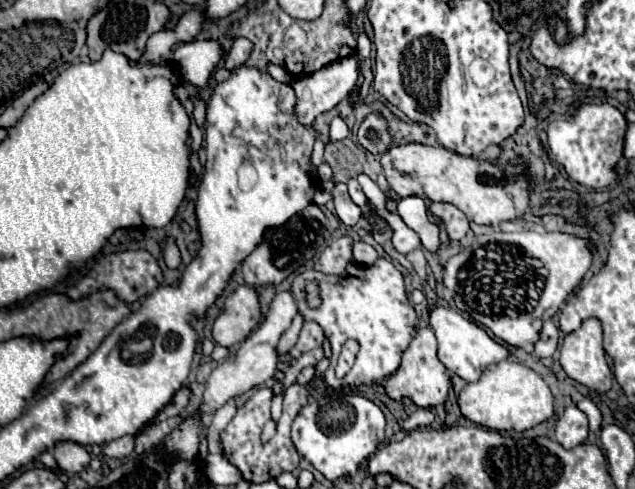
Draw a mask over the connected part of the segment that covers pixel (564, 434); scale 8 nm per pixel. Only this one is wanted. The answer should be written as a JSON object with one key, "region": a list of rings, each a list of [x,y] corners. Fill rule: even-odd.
{"region":[[[568,406],[556,422],[556,442],[564,448],[574,448],[588,438],[588,418],[576,406]]]}

